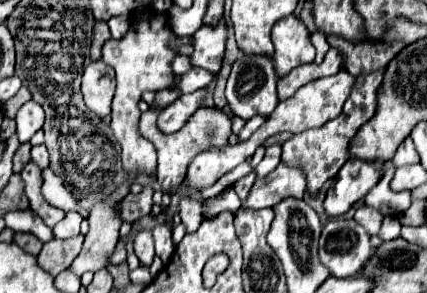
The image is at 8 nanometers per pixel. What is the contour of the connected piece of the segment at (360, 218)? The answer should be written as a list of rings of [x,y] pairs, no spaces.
[[[361,207],[355,211],[355,221],[359,225],[363,225],[371,235],[377,235],[381,221],[383,221],[383,215],[377,213],[377,209],[373,209],[373,207]]]

